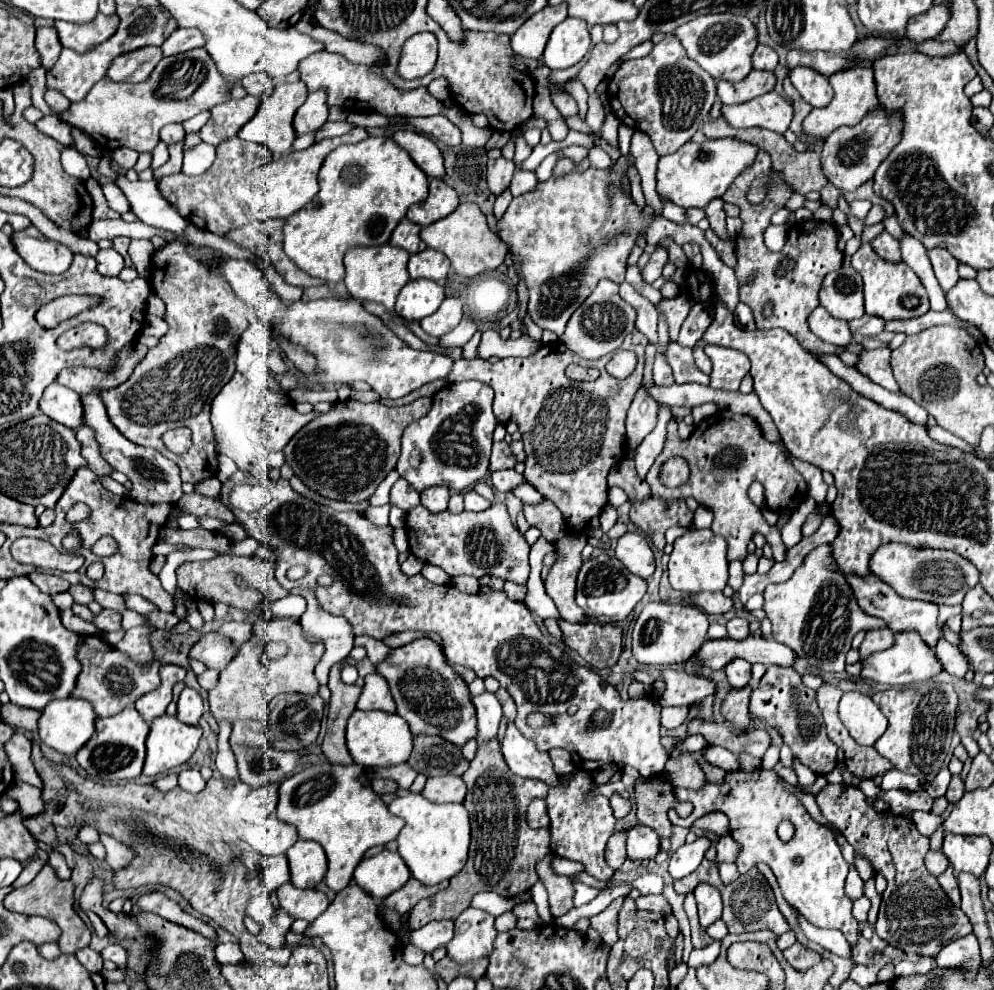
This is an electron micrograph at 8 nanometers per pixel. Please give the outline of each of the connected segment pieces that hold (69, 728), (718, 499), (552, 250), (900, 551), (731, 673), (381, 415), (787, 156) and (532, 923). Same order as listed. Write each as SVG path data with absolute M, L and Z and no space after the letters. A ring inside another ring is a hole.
M84 699L50 701L38 719L40 741L58 753L74 755L94 733L94 719L94 709Z
M718 411L706 421L702 421L692 435L682 441L676 433L676 419L668 421L668 439L664 443L664 451L656 457L656 463L650 467L646 475L646 483L652 489L652 497L658 499L688 499L694 497L700 505L708 507L714 511L714 523L712 531L722 535L728 543L728 561L744 561L746 557L746 545L752 541L756 533L762 533L766 543L774 551L774 559L782 561L786 553L786 545L780 539L780 531L776 527L770 527L760 509L748 499L746 491L752 481L760 481L766 489L766 501L768 507L776 513L780 511L794 511L798 503L806 495L806 481L802 479L800 473L796 473L792 461L790 461L790 451L782 443L772 443L764 437L760 425L756 419L748 415L734 415L730 411ZM680 455L688 461L690 465L690 479L684 487L680 489L664 489L662 483L658 481L660 475L660 463L664 463L668 457Z
M622 155L610 169L586 169L584 173L550 177L540 183L534 191L514 197L508 205L502 219L498 219L498 237L508 245L512 267L518 277L526 283L528 289L528 311L534 323L542 329L554 331L558 337L564 333L572 311L596 289L600 279L612 279L616 283L624 281L626 259L636 247L640 233L646 233L652 225L656 213L644 205L636 205L632 195L622 189L622 179L628 173L628 167L634 165L632 155ZM614 189L610 195L608 191Z
M904 543L882 545L872 555L870 569L880 579L884 579L900 597L922 599L932 603L946 603L946 605L962 603L966 591L978 585L976 567L968 559L960 557L958 553L940 551L940 549L916 549Z
M732 659L732 663L724 667L724 673L732 687L744 687L750 681L750 663L746 659Z
M428 397L416 399L404 407L340 401L332 407L332 411L310 421L290 439L290 443L284 447L286 463L308 489L326 499L346 503L366 501L386 479L386 475L396 467L404 429L418 415L426 415L430 407L432 399Z
M722 117L716 119L716 121L712 121L712 123L706 123L702 131L704 131L704 135L710 137L710 139L734 137L734 139L750 141L750 143L758 145L760 149L764 149L764 151L772 157L772 167L782 173L784 181L790 183L796 193L806 195L806 193L810 193L810 191L820 191L820 189L828 183L828 179L824 179L824 173L820 171L820 153L814 151L814 149L808 149L806 153L798 153L798 151L784 139L784 135L780 135L780 133L774 133L774 131L768 131L768 129L760 129L760 127L752 127L752 129L734 129L734 127L730 127Z
M532 901L516 905L512 911L518 917L518 927L522 927L522 929L534 929L534 927L538 927L542 923L538 913L536 913L536 905Z

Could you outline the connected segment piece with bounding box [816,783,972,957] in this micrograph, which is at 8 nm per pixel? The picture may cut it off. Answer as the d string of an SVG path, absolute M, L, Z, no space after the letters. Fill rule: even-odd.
M826 783L826 787L816 795L816 803L822 815L842 831L856 855L868 855L872 865L892 865L892 869L888 869L888 889L882 893L882 905L876 921L876 933L880 939L900 947L904 953L922 953L926 957L934 957L940 949L934 949L934 943L930 943L932 939L938 939L940 945L946 945L948 941L964 937L972 931L972 923L964 911L948 901L936 877L926 871L924 855L928 851L928 837L920 835L910 819L894 813L876 813L870 801L866 801L864 793L846 783ZM874 835L884 837L874 841ZM870 845L886 845L886 849L884 853L876 853L880 849L870 849Z

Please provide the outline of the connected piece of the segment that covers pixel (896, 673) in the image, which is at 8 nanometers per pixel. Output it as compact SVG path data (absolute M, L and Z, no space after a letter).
M904 631L904 633L894 633L894 645L884 649L884 651L878 651L878 653L872 653L866 661L862 661L862 677L866 679L872 679L876 683L882 683L882 685L890 685L890 687L896 687L896 685L912 685L912 683L922 683L922 681L928 681L932 677L936 677L938 673L942 673L944 669L940 667L940 661L936 659L936 653L932 647L928 647L920 635L916 631Z

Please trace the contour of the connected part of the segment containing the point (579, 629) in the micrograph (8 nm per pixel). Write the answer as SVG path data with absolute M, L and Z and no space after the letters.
M558 621L566 645L574 649L588 667L602 669L616 665L622 651L622 629L618 625L600 625L600 623L568 623Z

